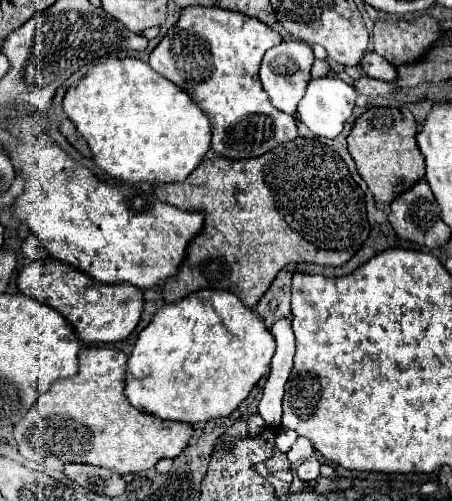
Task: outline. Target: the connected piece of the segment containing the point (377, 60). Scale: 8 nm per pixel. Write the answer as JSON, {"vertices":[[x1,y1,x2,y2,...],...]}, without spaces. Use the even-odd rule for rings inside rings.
{"vertices":[[370,51,362,57,362,63,360,63,362,71,370,77,376,77,376,79,394,79,396,77,396,69,378,53]]}

